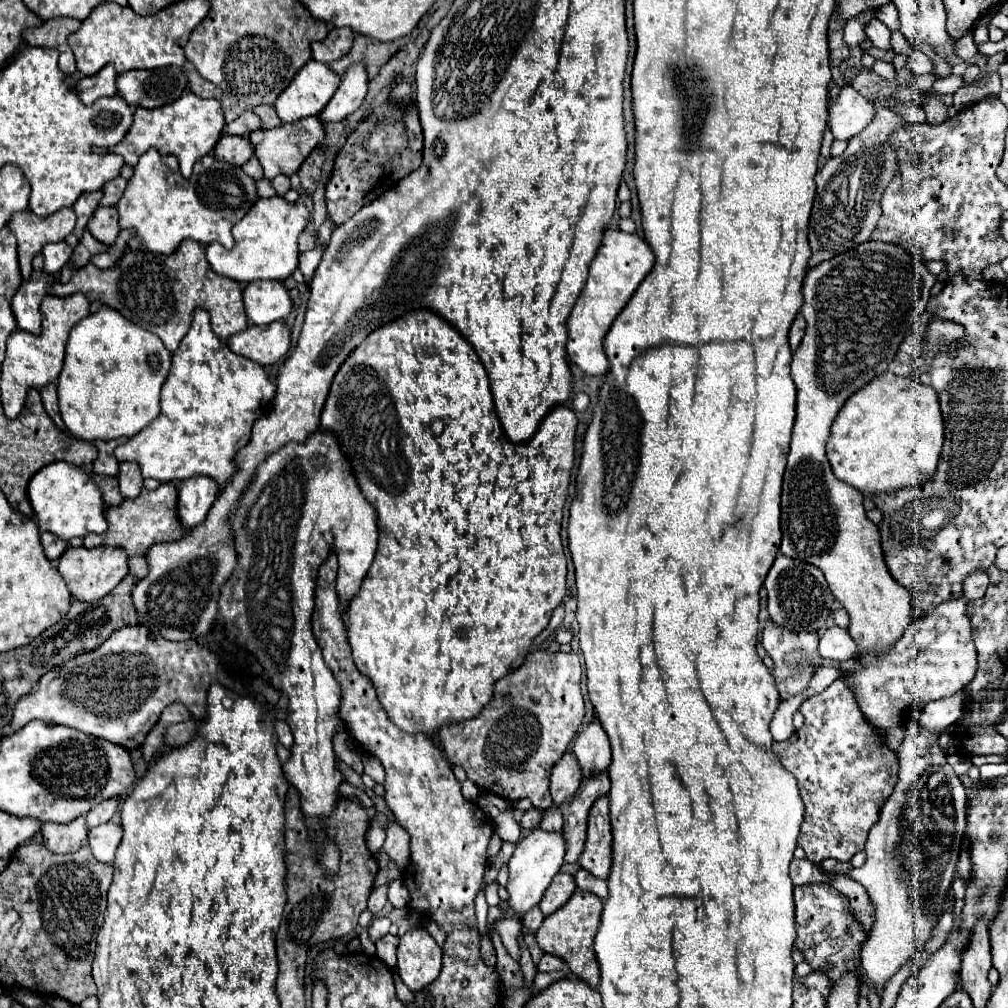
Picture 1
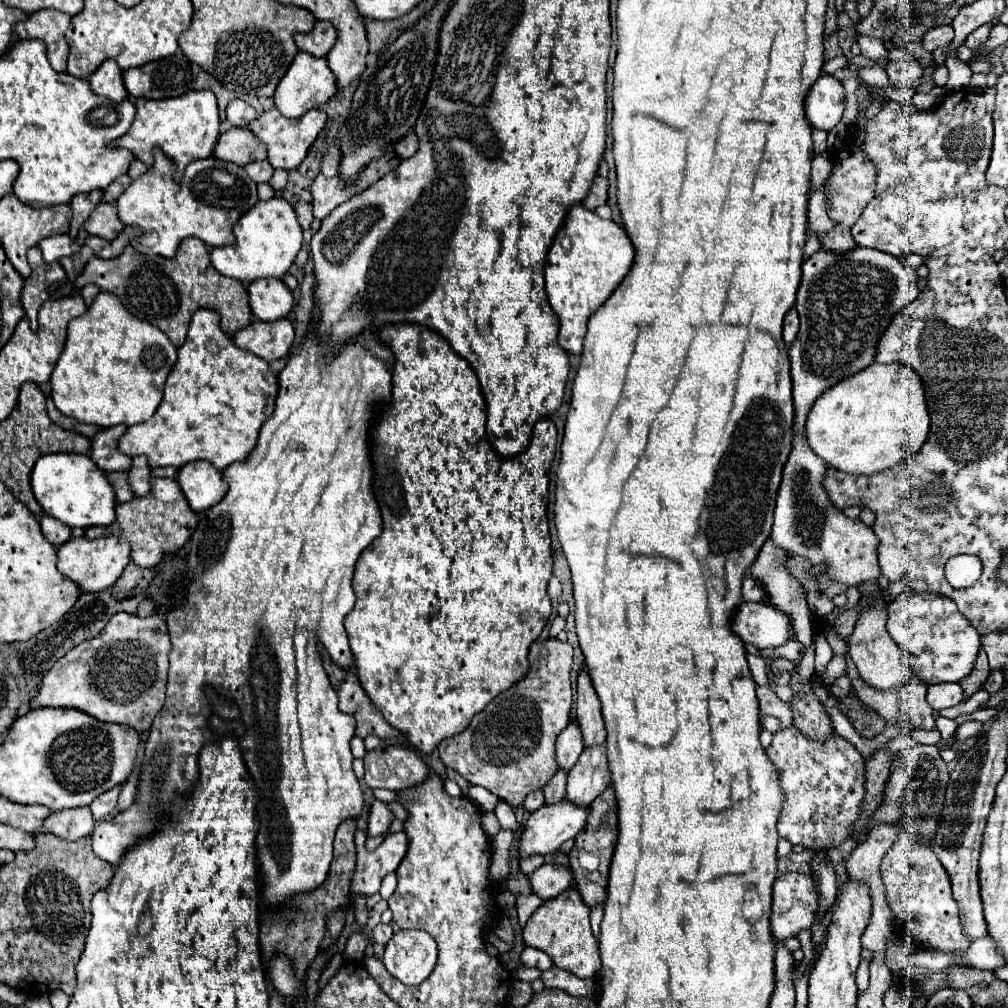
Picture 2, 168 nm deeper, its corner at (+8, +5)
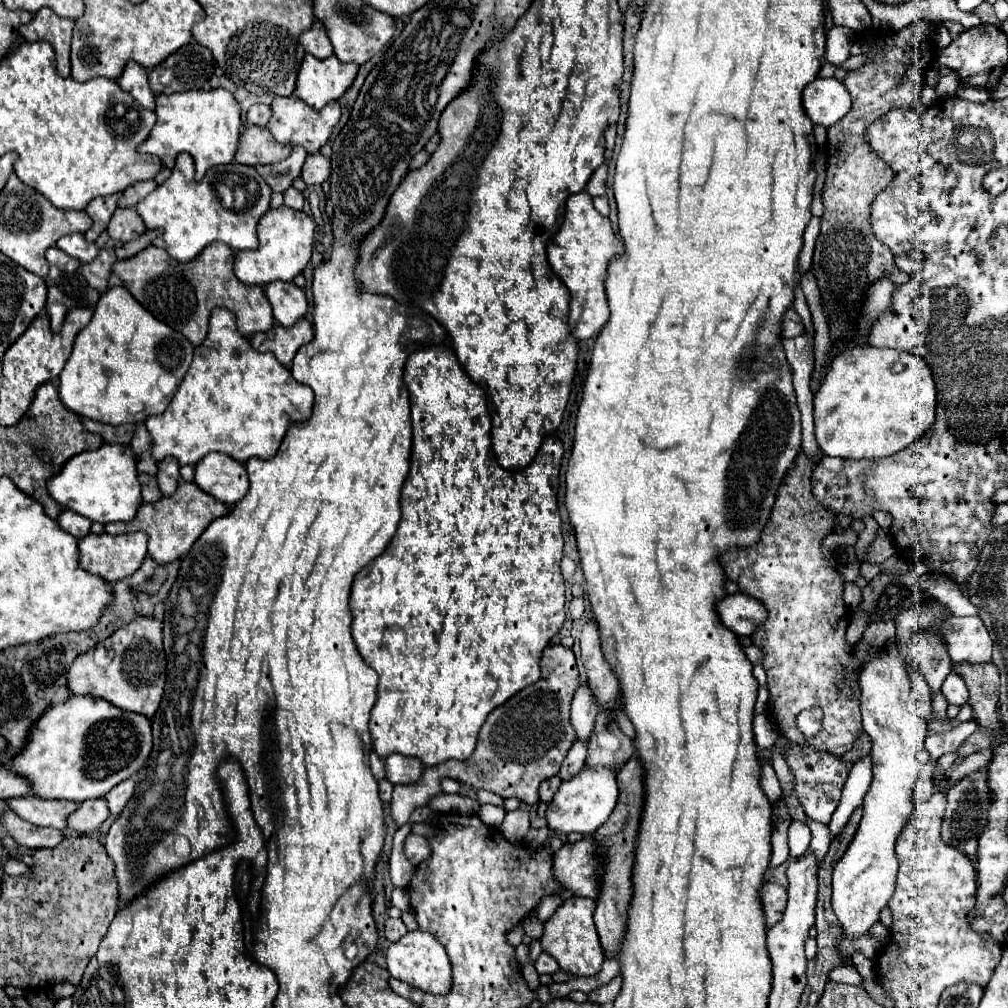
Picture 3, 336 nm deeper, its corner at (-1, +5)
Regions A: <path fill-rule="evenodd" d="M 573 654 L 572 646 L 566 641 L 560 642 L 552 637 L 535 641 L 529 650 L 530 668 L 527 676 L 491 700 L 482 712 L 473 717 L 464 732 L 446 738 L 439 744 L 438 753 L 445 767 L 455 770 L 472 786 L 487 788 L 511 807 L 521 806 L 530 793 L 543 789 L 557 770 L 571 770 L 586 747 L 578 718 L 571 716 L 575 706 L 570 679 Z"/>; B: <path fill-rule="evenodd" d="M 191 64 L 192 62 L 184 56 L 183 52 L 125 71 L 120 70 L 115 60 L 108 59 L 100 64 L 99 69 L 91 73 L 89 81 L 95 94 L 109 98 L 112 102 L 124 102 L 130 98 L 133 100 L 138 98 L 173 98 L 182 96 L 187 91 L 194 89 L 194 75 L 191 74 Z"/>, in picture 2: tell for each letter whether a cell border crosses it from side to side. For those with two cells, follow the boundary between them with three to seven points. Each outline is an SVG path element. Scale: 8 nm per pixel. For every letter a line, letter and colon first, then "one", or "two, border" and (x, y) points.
A: two, border (572, 718), (555, 739), (555, 760), (559, 768)
B: two, border (124, 71), (122, 74), (123, 86), (131, 97)

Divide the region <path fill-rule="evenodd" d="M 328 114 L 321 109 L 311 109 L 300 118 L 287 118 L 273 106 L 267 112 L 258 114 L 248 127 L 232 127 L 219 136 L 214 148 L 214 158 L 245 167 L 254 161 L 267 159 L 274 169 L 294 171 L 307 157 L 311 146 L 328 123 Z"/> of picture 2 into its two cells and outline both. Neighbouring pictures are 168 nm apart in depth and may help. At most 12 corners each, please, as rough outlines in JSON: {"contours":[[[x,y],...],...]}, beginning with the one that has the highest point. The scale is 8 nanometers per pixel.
{"contours":[[[273,106],[248,125],[274,169],[294,171],[328,123],[311,109],[287,118]],[[248,127],[221,133],[214,158],[242,167],[263,161],[267,145]]]}

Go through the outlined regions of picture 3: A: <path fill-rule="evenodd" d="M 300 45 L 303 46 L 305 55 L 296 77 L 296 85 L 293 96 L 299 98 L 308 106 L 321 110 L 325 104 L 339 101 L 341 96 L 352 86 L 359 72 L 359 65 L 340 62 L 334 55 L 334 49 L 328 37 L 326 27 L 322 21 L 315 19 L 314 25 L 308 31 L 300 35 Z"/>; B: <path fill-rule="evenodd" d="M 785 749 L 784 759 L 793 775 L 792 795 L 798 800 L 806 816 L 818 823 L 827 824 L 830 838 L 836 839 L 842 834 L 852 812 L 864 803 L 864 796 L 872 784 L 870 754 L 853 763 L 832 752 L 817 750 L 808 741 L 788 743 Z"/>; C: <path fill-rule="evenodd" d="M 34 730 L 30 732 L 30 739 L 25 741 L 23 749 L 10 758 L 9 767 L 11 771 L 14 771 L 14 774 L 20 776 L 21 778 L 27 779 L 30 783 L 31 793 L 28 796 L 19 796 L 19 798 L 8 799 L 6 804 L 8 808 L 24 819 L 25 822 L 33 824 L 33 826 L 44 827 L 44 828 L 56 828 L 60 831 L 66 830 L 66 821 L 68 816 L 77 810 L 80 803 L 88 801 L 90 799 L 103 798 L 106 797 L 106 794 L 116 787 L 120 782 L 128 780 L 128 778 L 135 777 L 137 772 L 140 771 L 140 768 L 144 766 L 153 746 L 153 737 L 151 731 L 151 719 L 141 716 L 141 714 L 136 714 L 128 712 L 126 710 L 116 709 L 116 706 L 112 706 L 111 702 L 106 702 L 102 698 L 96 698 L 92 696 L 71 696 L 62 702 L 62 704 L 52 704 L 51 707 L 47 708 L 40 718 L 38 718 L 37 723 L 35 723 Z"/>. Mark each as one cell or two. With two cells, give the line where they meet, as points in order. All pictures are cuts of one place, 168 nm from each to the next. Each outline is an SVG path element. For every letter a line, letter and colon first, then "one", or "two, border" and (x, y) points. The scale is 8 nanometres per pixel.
A: two, border (305, 53), (311, 53), (320, 59), (333, 55)
B: two, border (853, 763), (845, 784), (841, 789), (839, 802), (827, 825)
C: two, border (31, 793), (46, 799), (64, 799), (76, 801), (79, 804)

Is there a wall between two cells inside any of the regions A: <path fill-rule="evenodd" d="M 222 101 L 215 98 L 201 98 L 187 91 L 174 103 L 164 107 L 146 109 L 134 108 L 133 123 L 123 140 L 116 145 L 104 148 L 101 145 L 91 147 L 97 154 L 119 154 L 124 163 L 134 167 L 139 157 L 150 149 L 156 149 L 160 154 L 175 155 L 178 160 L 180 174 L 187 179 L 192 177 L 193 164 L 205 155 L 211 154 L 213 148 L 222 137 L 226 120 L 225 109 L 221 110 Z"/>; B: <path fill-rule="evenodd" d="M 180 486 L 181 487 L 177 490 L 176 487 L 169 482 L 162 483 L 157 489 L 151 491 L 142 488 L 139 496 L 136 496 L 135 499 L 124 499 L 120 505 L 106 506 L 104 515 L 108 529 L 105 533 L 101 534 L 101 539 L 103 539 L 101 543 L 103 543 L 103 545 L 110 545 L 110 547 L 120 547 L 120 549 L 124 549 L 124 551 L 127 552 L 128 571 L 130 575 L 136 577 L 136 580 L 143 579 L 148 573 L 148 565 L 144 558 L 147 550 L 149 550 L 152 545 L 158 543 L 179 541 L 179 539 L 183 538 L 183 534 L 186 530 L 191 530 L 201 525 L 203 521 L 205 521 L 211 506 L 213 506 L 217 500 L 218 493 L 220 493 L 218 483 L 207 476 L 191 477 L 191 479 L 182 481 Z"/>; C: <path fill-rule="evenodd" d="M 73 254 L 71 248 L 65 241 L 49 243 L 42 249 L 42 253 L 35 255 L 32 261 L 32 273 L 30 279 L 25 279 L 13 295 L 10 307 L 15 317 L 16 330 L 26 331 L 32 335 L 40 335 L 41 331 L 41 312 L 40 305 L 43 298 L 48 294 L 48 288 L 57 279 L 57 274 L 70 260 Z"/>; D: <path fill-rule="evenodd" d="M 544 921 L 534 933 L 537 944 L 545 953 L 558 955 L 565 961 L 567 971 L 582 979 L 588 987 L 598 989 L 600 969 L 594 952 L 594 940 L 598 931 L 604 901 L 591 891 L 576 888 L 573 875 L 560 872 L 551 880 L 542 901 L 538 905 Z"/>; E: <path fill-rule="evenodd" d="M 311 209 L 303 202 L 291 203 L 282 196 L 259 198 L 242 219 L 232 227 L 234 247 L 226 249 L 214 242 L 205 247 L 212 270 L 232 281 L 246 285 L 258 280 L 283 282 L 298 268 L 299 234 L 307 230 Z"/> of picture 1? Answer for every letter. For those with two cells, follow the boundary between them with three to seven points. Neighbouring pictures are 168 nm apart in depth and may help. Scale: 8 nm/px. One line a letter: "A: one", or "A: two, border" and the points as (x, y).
A: one
B: two, border (178, 490), (176, 515), (178, 523), (185, 530)
C: two, border (42, 253), (42, 270), (45, 273), (56, 276)
D: two, border (575, 887), (569, 898), (559, 908), (544, 917)
E: one

